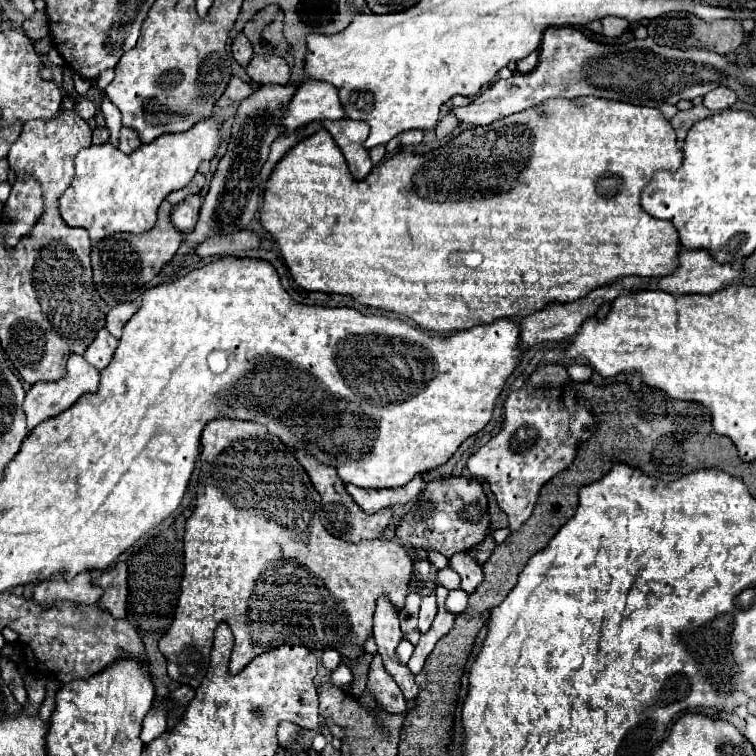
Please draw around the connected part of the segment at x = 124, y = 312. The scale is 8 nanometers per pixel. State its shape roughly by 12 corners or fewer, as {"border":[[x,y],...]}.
{"border":[[117,304],[107,314],[105,328],[121,338],[127,320],[137,312],[135,304]]}

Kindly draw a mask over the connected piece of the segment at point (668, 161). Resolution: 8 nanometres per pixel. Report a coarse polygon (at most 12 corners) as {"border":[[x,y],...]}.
{"border":[[587,98],[259,210],[311,292],[457,332],[665,276],[683,152]]}

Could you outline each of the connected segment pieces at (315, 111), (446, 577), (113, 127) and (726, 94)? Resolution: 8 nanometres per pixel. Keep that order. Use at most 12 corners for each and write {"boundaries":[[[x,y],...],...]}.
{"boundaries":[[[303,82],[283,110],[283,134],[345,118],[337,88]],[[453,568],[439,572],[439,584],[447,590],[457,590],[461,584]],[[107,98],[101,102],[101,112],[109,128],[109,142],[119,146],[121,114]],[[719,86],[705,94],[709,110],[727,110],[737,96],[729,88]]]}

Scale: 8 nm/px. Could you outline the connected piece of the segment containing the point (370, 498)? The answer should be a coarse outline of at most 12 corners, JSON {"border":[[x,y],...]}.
{"border":[[415,476],[401,488],[367,490],[345,484],[349,496],[365,510],[379,512],[393,504],[417,500],[425,482]]}

